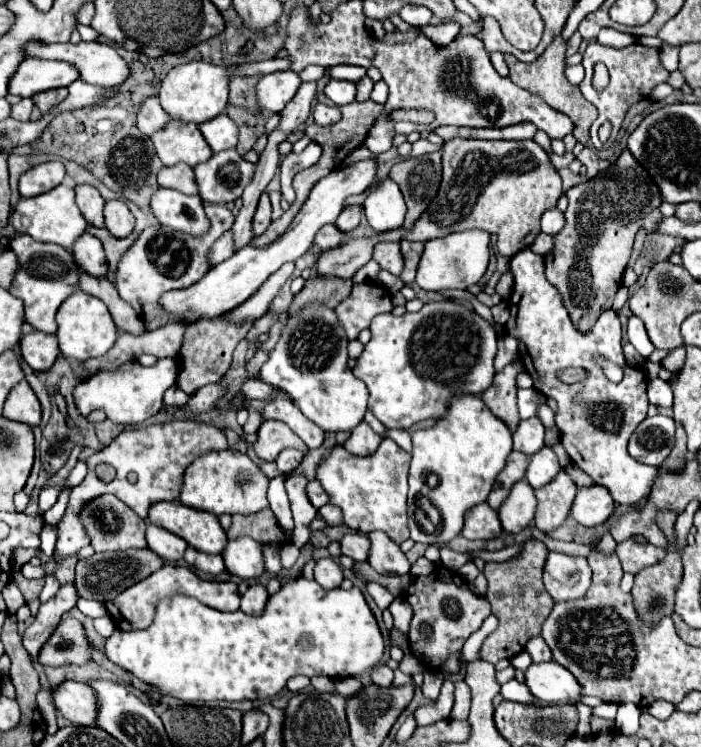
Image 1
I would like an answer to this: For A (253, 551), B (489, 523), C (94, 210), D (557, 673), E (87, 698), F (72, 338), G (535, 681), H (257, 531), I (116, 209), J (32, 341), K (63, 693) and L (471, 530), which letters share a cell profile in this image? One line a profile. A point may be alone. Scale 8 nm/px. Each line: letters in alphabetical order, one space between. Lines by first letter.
A
B L
C
D G
E K
F
H
I
J

